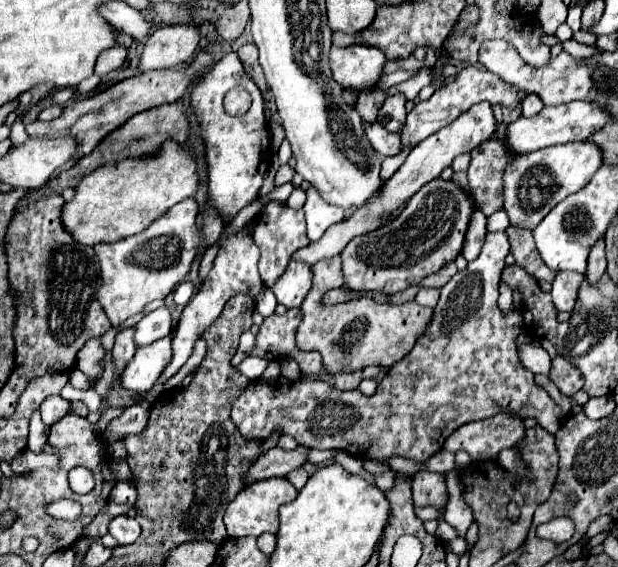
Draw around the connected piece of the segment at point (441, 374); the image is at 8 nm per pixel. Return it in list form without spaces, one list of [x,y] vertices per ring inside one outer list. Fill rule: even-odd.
[[[505,231],[487,233],[481,255],[475,261],[471,261],[465,271],[459,271],[445,287],[441,287],[441,299],[435,307],[435,315],[429,329],[417,339],[413,351],[405,359],[397,361],[389,369],[389,373],[385,373],[373,397],[361,395],[359,389],[339,391],[331,387],[327,381],[313,379],[305,389],[289,393],[285,397],[285,403],[281,403],[279,407],[279,385],[255,379],[251,381],[251,387],[233,403],[231,409],[233,423],[247,439],[255,439],[255,437],[267,439],[271,431],[281,429],[283,433],[289,433],[297,443],[307,445],[311,449],[339,449],[361,459],[367,459],[369,455],[381,455],[381,457],[369,457],[379,461],[385,461],[391,455],[401,455],[413,461],[425,461],[443,447],[445,439],[455,429],[459,429],[469,421],[481,421],[493,417],[499,411],[511,411],[521,417],[533,417],[539,421],[543,429],[555,433],[563,423],[563,411],[547,395],[545,389],[535,385],[533,373],[521,367],[519,361],[515,337],[523,331],[521,313],[509,311],[507,315],[499,315],[499,307],[497,307],[499,281],[501,281],[501,271],[505,267],[507,253],[509,253],[509,241]],[[373,405],[379,405],[387,411],[375,411]]]

